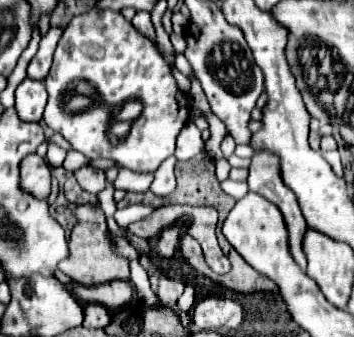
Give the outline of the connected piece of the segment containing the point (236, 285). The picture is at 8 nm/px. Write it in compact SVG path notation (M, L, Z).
M229 246L227 256L231 260L231 272L225 276L211 276L215 282L219 282L219 284L223 284L235 292L241 292L241 294L277 290L277 284L273 284L273 280L255 272L231 246Z

